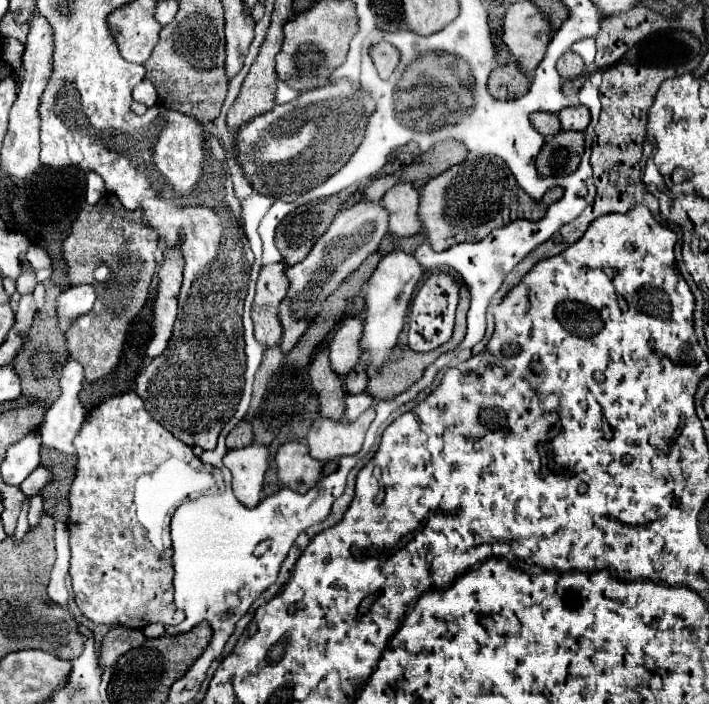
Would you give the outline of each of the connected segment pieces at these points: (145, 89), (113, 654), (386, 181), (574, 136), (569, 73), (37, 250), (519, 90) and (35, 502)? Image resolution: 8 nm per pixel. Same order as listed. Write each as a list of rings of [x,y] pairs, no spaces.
[[[144,79],[140,85],[136,85],[134,87],[134,101],[144,103],[146,107],[156,105],[158,103],[158,91],[156,91],[154,83],[148,81],[148,79]]]
[[[120,625],[112,627],[102,639],[100,667],[112,667],[120,655],[142,645],[142,641],[144,641],[144,635],[140,629],[130,629],[130,627],[120,627]]]
[[[386,175],[386,177],[378,177],[374,179],[366,189],[364,189],[364,195],[362,199],[364,201],[380,201],[384,197],[384,193],[394,187],[398,183],[398,179],[394,175]]]
[[[560,131],[550,141],[544,143],[536,159],[538,175],[540,177],[570,175],[578,169],[582,153],[584,153],[584,133]]]
[[[566,51],[558,63],[556,63],[556,69],[560,73],[562,79],[574,79],[578,75],[584,73],[584,63],[582,63],[582,57],[576,55],[574,51]]]
[[[30,247],[26,253],[26,261],[34,267],[34,269],[42,269],[42,267],[50,267],[50,257],[42,247]]]
[[[514,63],[496,67],[488,79],[490,95],[500,101],[518,99],[528,91],[528,87],[530,87],[530,79]]]
[[[34,495],[30,499],[30,513],[28,513],[28,521],[30,521],[30,527],[34,527],[40,519],[40,515],[44,513],[44,501],[42,501],[42,495]]]

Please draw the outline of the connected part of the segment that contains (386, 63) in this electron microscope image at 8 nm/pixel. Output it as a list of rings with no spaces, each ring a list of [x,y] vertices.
[[[380,41],[376,47],[374,47],[374,53],[370,53],[380,77],[390,77],[392,71],[396,69],[398,61],[400,61],[400,53],[394,45],[390,45],[388,41]]]

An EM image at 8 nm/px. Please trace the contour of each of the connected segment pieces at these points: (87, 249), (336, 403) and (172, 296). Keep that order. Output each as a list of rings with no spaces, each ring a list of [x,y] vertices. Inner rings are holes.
[[[106,193],[102,197],[102,201],[98,201],[98,205],[92,205],[92,207],[88,203],[82,205],[82,211],[72,225],[72,233],[64,241],[64,253],[62,255],[68,263],[70,283],[90,283],[96,289],[94,309],[90,313],[86,313],[86,317],[78,317],[78,321],[74,323],[74,329],[68,333],[68,351],[84,367],[84,377],[90,383],[110,375],[116,369],[116,365],[120,363],[126,329],[128,329],[130,321],[140,313],[144,303],[148,301],[148,289],[152,283],[152,275],[156,271],[158,233],[152,227],[148,227],[142,217],[144,215],[140,209],[128,211],[126,207],[122,207],[122,203],[118,201],[116,195]],[[100,265],[108,265],[112,271],[108,281],[104,281],[104,283],[94,279],[94,269]]]
[[[322,349],[310,363],[310,383],[318,393],[320,401],[320,415],[340,421],[344,419],[344,385],[342,379],[330,369],[328,351]]]
[[[176,247],[164,249],[164,263],[158,273],[158,297],[154,303],[154,337],[146,349],[148,357],[160,355],[170,339],[178,309],[178,289],[182,283],[184,259]]]

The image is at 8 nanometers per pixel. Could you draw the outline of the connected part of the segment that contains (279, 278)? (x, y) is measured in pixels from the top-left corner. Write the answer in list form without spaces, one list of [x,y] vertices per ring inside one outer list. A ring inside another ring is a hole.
[[[284,263],[262,267],[256,283],[252,321],[254,321],[256,341],[266,347],[278,345],[282,337],[282,327],[276,317],[276,307],[284,299],[286,289],[288,289],[288,281],[284,277]]]

